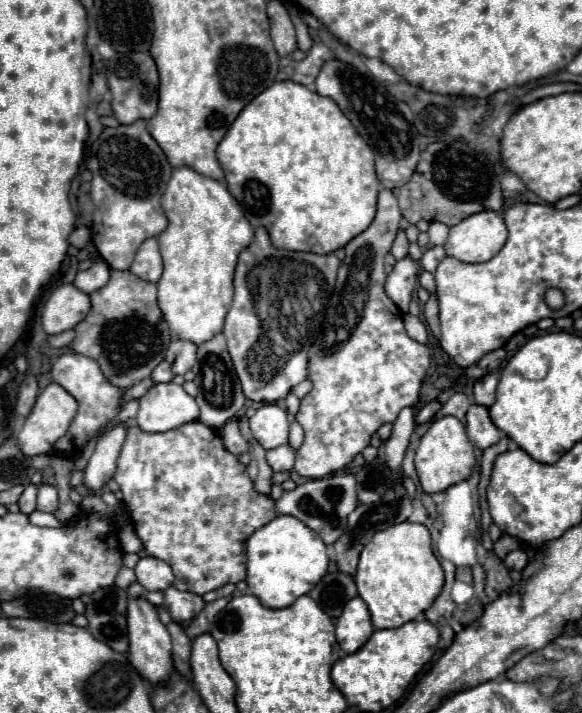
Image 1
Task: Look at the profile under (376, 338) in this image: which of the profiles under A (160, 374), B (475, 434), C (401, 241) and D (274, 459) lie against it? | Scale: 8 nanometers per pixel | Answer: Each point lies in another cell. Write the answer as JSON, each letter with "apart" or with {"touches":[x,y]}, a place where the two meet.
{"A":"apart","B":"apart","C":{"touches":[394,239]},"D":{"touches":[294,460]}}

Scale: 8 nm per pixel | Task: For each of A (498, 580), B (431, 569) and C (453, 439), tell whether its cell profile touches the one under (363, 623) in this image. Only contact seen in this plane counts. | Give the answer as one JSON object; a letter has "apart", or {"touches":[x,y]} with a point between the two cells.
{"A":"apart","B":{"touches":[368,610]},"C":"apart"}

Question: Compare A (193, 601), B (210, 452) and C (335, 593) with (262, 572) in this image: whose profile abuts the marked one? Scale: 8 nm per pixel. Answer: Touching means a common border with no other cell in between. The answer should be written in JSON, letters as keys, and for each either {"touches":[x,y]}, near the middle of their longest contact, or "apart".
{"A":"apart","B":{"touches":[246,542]},"C":{"touches":[318,582]}}

